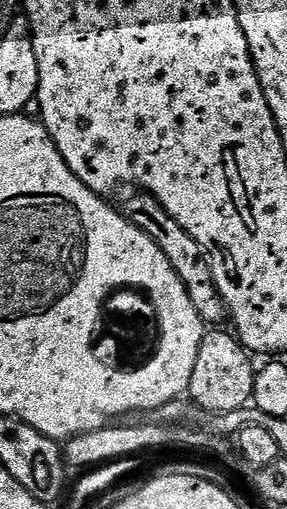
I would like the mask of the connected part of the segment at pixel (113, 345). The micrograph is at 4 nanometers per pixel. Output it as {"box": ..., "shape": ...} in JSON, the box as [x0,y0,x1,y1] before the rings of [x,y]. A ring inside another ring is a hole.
{"box":[91,284,158,373],"shape":[[[134,284],[115,286],[101,300],[93,312],[94,322],[91,329],[92,352],[100,358],[100,364],[112,366],[114,373],[134,372],[134,366],[142,366],[142,362],[150,362],[154,350],[158,350],[158,328],[154,328],[154,320],[158,316],[158,306],[154,306],[150,298],[149,288],[136,288]]]}

